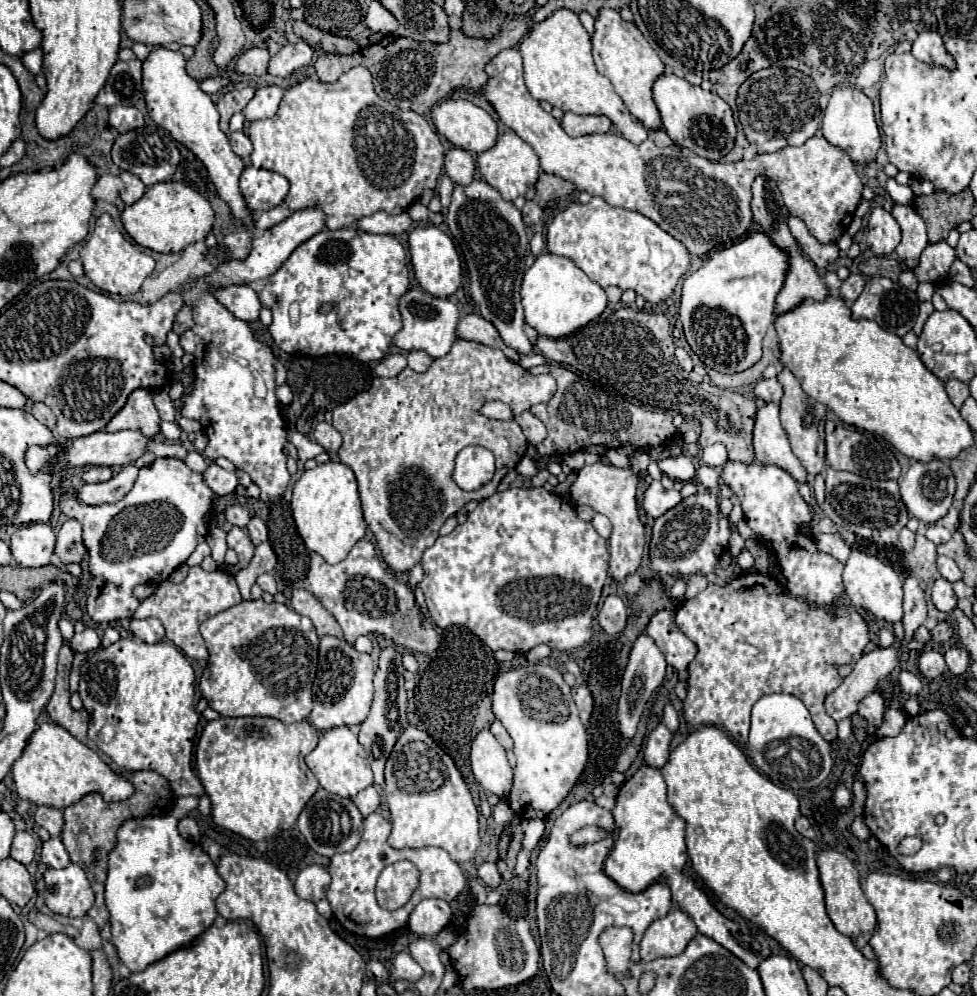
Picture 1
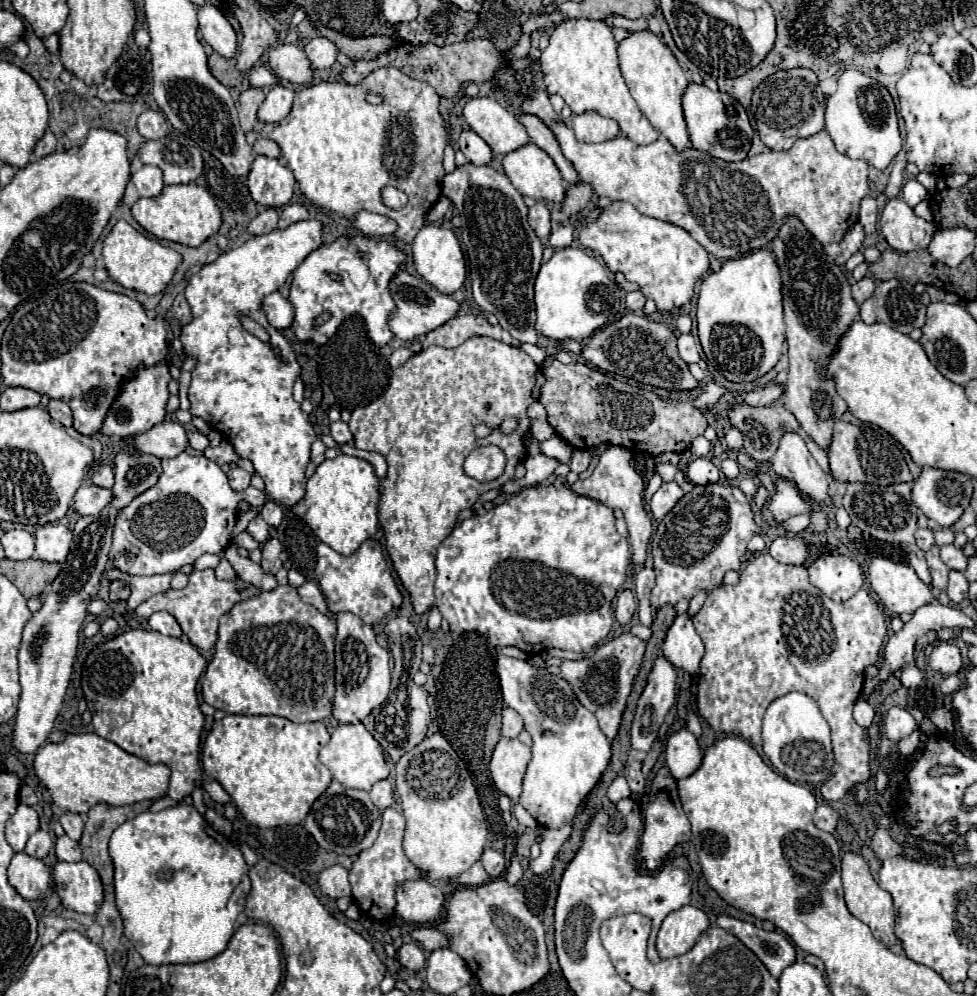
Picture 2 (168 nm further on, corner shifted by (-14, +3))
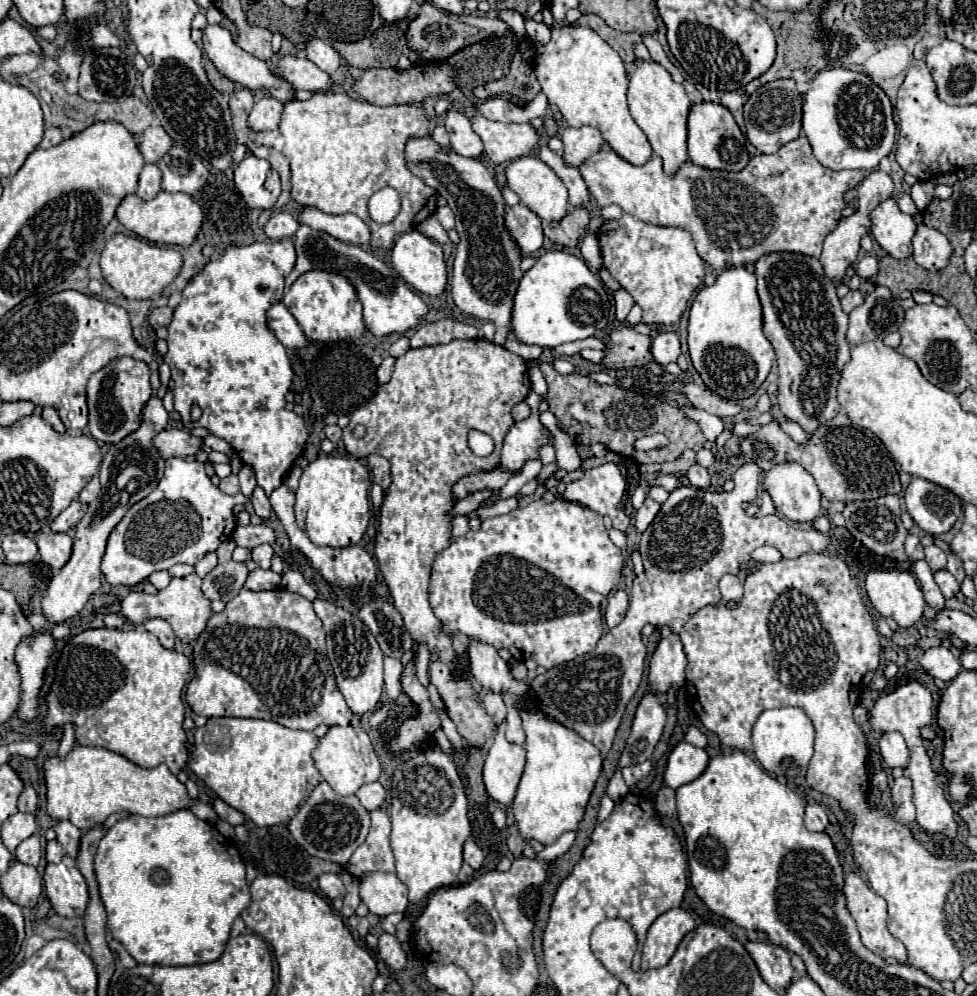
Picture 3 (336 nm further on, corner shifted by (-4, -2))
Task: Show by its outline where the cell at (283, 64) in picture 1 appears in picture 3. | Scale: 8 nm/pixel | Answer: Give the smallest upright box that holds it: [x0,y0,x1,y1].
[306,38,342,74]

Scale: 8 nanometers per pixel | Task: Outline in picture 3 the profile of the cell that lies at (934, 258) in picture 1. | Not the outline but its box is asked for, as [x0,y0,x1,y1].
[912,224,952,270]

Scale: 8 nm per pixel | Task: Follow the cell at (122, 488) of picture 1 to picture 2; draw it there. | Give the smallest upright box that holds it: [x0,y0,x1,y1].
[74,483,112,515]

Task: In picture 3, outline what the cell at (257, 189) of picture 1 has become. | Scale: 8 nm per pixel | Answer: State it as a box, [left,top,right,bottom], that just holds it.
[234,154,280,208]

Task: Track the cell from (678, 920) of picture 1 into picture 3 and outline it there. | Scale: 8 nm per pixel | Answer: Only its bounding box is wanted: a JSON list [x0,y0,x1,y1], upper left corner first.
[640,908,696,970]

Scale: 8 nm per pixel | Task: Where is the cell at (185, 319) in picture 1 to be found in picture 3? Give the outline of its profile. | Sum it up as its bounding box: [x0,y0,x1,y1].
[152,306,172,328]

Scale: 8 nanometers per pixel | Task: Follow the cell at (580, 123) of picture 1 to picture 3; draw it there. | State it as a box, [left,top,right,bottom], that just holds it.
[560,126,604,168]

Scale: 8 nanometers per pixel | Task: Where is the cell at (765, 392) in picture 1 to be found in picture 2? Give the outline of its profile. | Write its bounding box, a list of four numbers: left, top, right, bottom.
[740,383,784,405]

